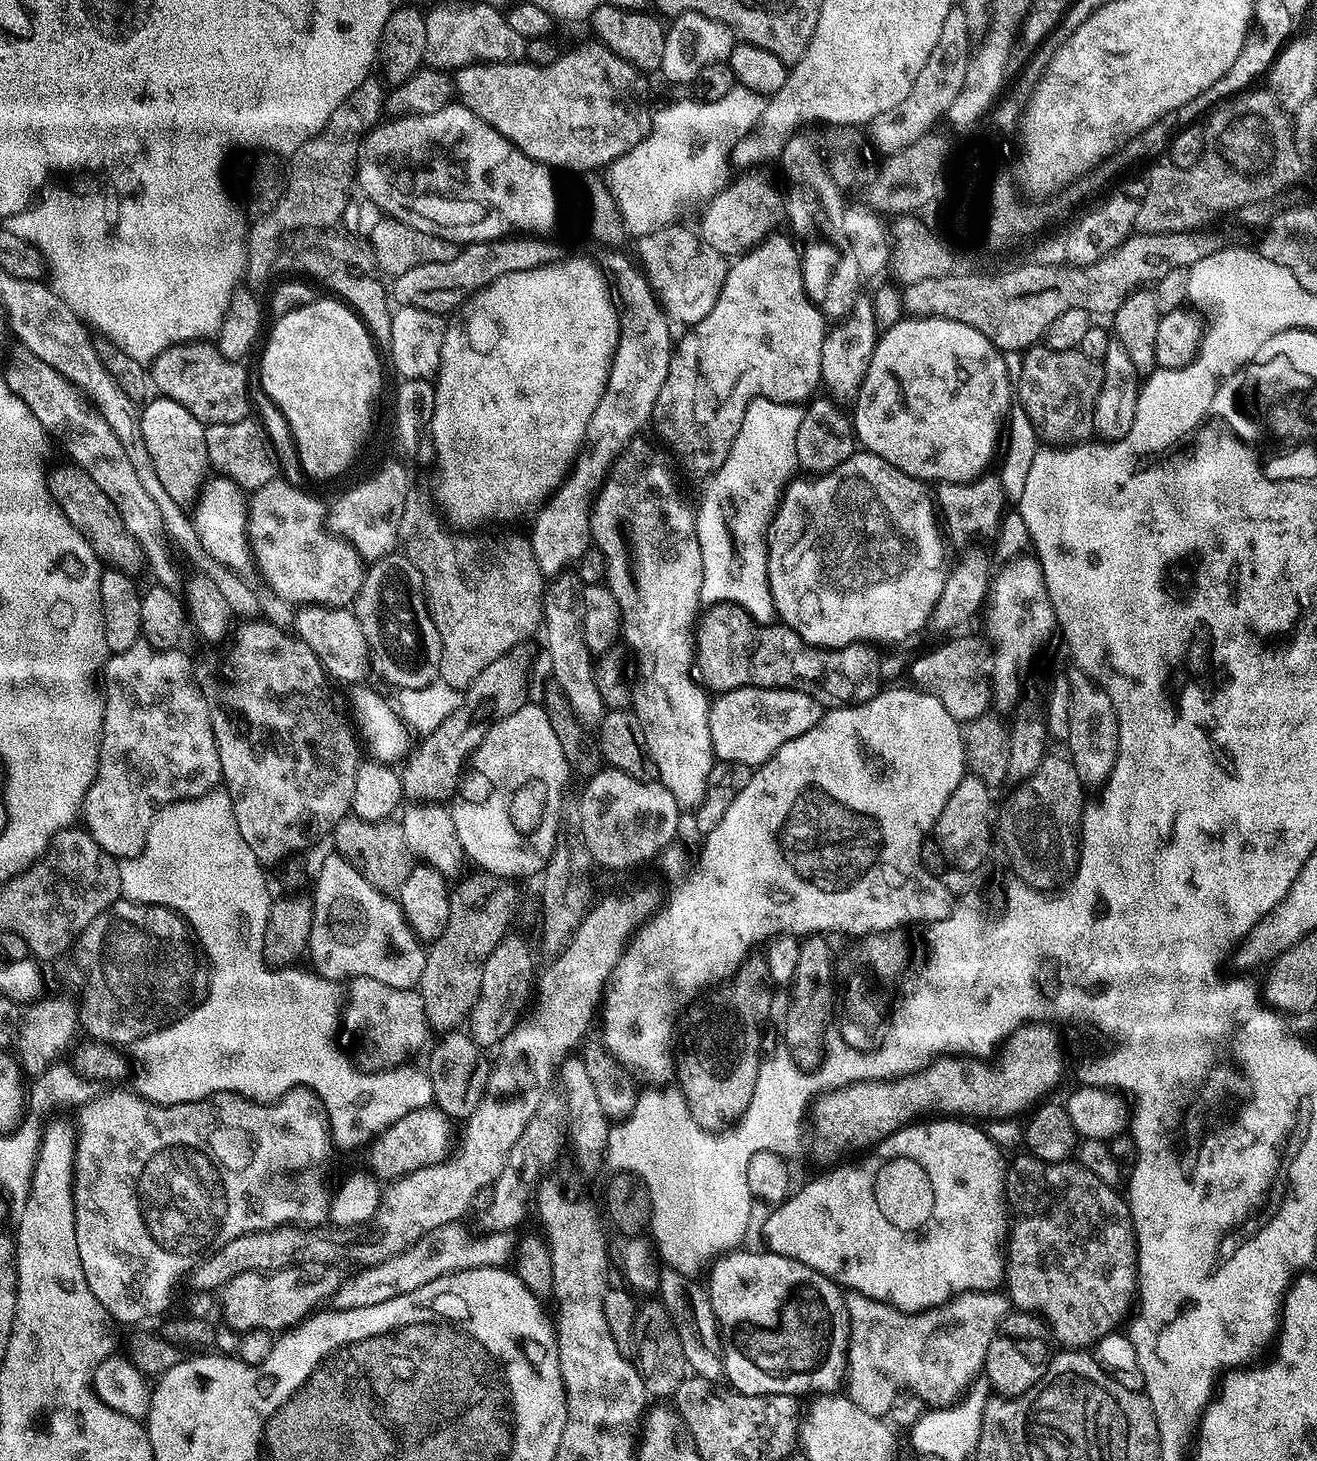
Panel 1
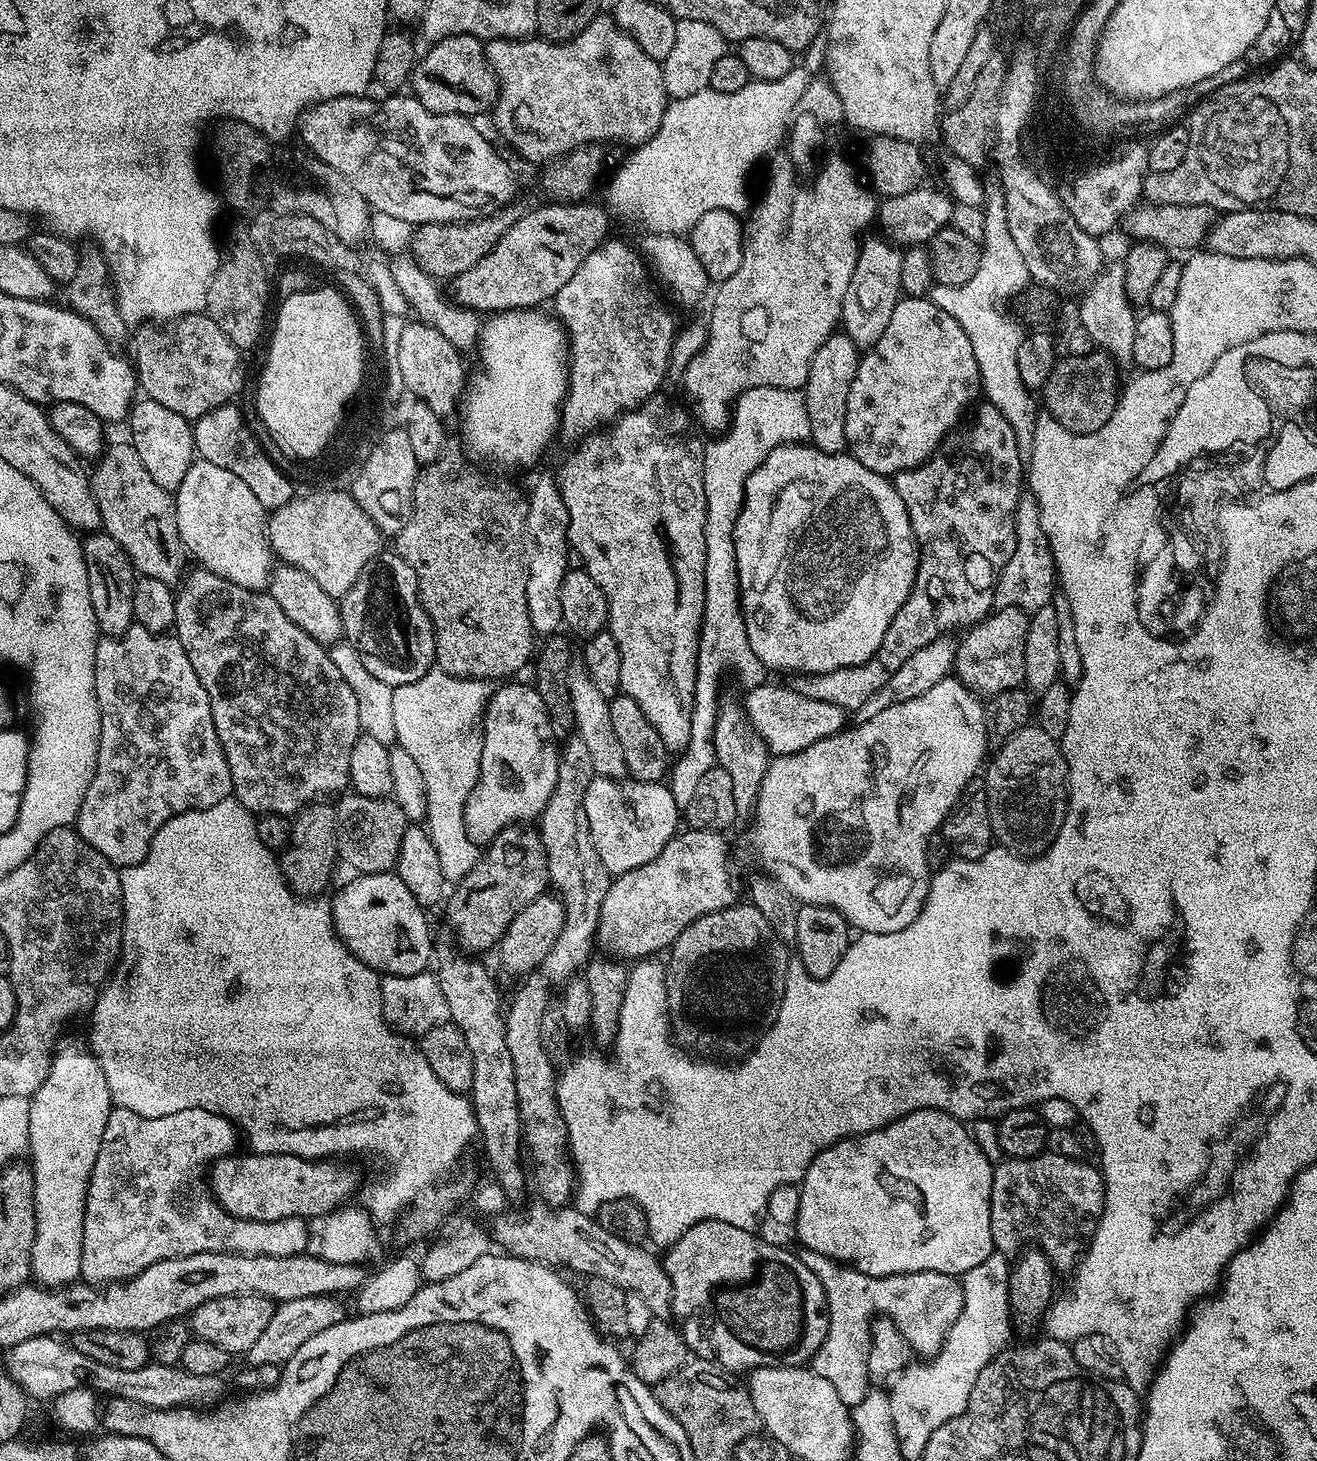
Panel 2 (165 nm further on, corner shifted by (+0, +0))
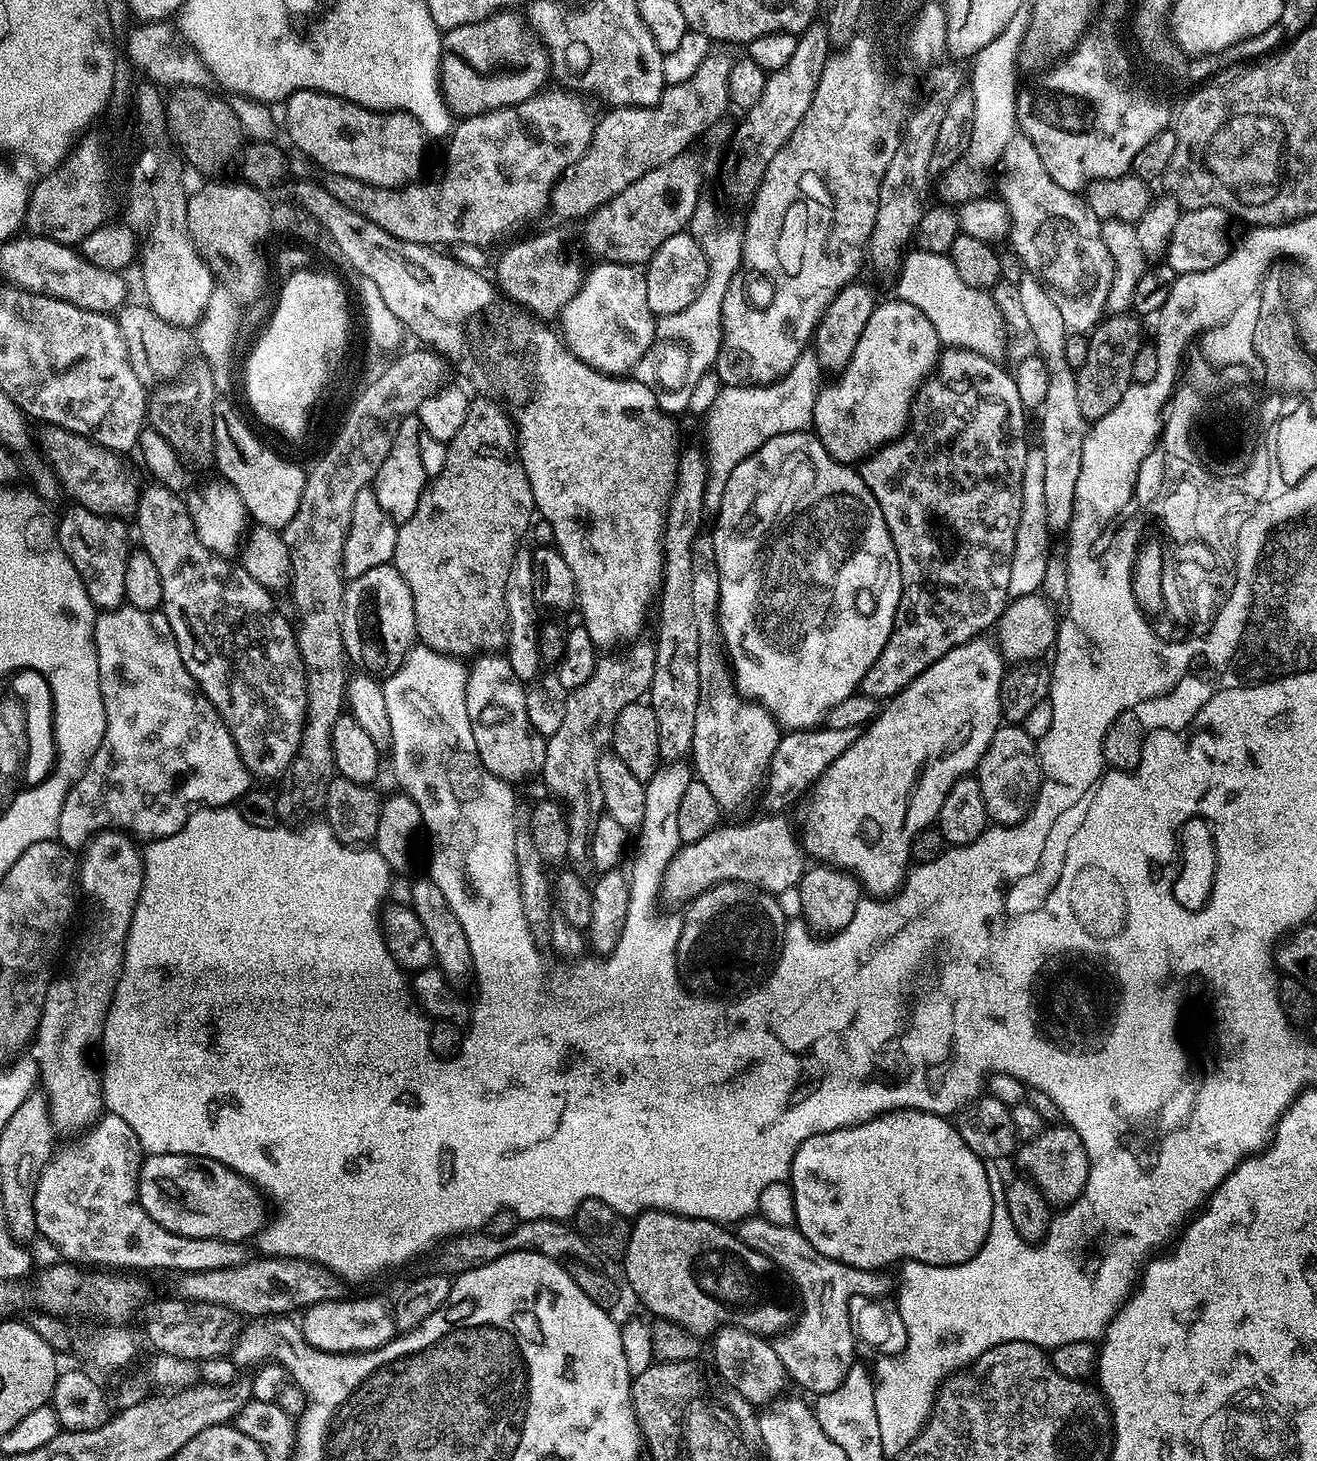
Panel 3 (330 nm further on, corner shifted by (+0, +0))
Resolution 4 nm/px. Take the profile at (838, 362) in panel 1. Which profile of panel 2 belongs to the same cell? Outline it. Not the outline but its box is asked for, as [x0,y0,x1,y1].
[839,238,902,350]

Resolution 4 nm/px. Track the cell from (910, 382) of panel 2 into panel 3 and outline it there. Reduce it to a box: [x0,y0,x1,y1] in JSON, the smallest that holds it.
[812,299,942,465]

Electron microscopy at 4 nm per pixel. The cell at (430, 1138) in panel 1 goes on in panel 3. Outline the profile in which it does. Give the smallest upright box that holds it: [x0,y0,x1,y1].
[138,1154,270,1242]

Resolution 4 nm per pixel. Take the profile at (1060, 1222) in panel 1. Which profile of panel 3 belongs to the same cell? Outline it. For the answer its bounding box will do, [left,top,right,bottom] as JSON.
[1014,1126,1088,1210]

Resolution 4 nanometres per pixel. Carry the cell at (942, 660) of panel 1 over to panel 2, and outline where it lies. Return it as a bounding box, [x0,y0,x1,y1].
[955,608,1029,698]

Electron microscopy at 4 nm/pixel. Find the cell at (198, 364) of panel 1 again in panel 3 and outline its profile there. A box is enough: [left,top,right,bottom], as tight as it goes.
[118,303,194,390]

